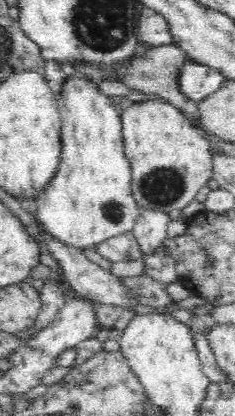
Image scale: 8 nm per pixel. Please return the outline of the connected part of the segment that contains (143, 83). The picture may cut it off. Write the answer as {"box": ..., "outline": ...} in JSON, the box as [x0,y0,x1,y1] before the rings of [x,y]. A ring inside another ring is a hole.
{"box":[121,43,203,131],"outline":[[[175,43],[152,46],[143,56],[133,58],[131,71],[129,73],[123,73],[121,76],[127,76],[127,85],[129,88],[134,88],[139,92],[148,94],[157,94],[161,99],[180,109],[187,118],[191,117],[189,121],[195,122],[196,127],[202,131],[203,125],[197,107],[198,103],[189,102],[177,90],[177,71],[187,59],[186,51]]]}

